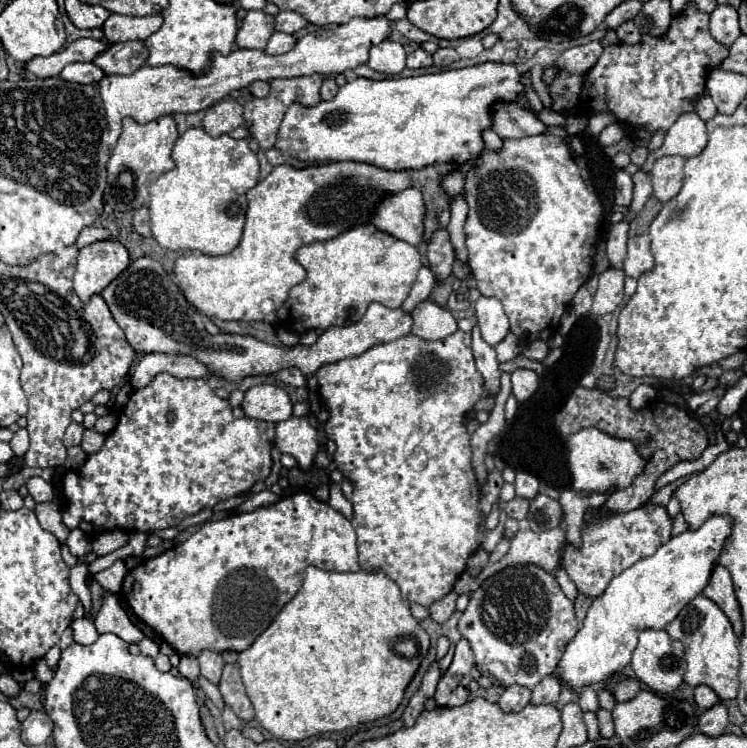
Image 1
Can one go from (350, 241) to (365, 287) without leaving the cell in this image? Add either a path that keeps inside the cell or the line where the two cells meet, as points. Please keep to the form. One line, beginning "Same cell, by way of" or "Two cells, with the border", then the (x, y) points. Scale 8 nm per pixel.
Same cell, by way of (362, 261)

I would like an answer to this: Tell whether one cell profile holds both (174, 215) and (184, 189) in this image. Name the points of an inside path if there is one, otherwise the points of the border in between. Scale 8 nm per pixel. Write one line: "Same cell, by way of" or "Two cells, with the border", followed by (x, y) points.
Same cell, by way of (173, 201)

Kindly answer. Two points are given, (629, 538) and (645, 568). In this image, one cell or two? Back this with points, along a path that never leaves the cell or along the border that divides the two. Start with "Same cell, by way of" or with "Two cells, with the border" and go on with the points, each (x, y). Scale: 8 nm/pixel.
Two cells, with the border (609, 585), (616, 575), (620, 575), (622, 571), (632, 567), (636, 561), (644, 557), (651, 557), (656, 553), (658, 547), (669, 541), (672, 536)

